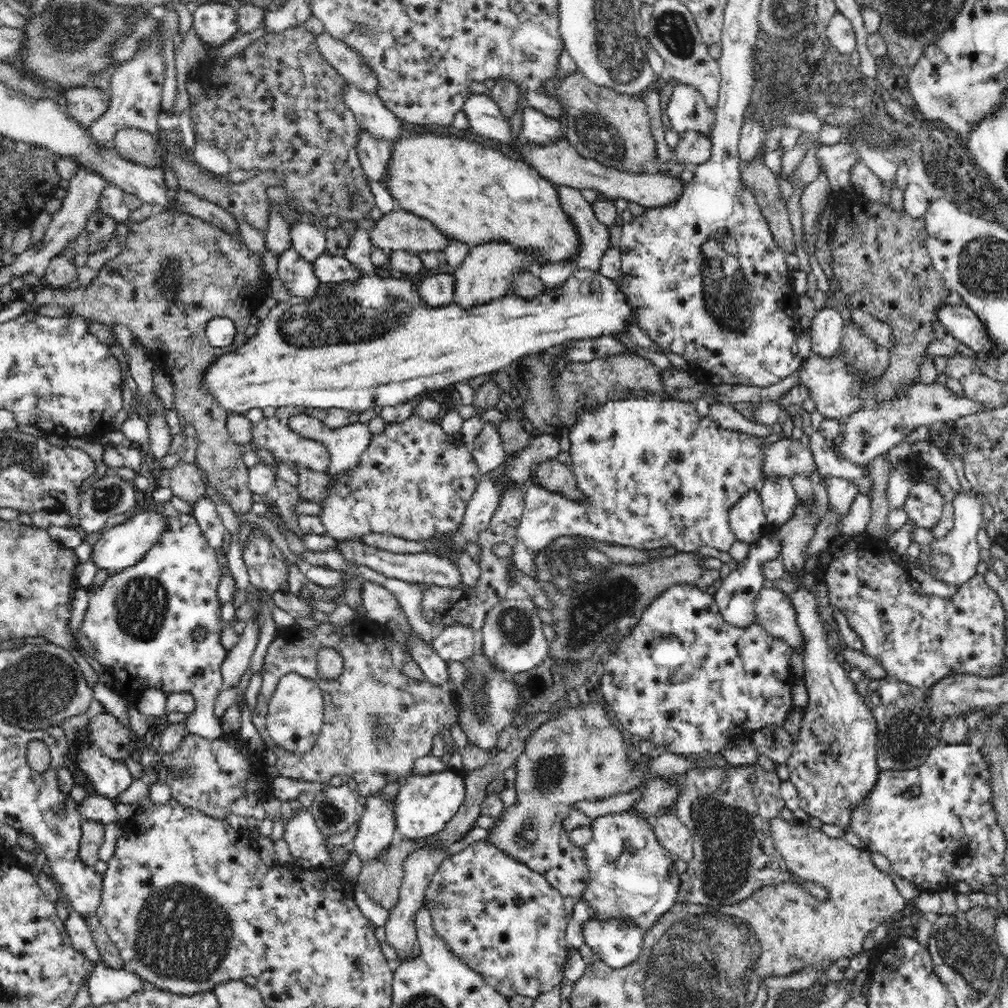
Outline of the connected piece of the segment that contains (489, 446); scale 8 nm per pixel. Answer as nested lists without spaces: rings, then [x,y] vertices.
[[[485,422],[470,447],[471,456],[482,474],[496,472],[507,460],[500,433],[494,423]]]

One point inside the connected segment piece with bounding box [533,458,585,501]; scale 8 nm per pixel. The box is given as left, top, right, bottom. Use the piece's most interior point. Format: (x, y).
(553, 476)

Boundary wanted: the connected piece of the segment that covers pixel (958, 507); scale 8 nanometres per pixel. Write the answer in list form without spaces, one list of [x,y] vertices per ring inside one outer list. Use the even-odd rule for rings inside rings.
[[[974,491],[956,493],[953,499],[954,526],[944,538],[934,538],[930,548],[932,553],[929,558],[932,575],[938,581],[944,581],[959,588],[964,581],[971,579],[977,572],[976,566],[980,562],[980,547],[976,541],[976,534],[982,527],[982,504],[986,500],[984,494]]]

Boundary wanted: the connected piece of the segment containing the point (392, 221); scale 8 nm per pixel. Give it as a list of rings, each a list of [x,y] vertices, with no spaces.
[[[402,208],[383,214],[369,230],[374,248],[408,251],[418,254],[424,251],[444,250],[451,239],[442,234],[432,222]]]

